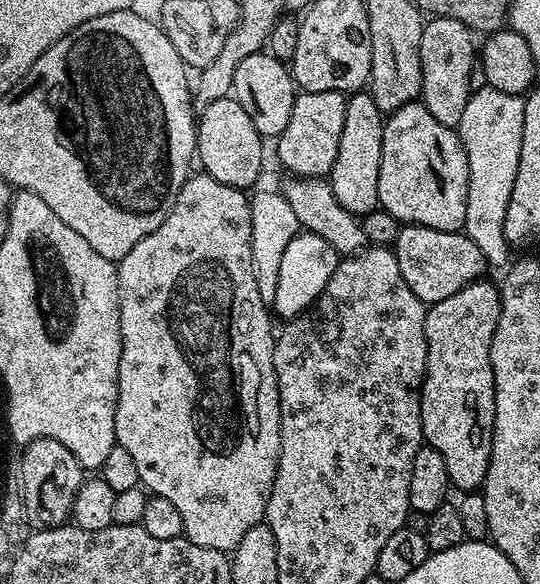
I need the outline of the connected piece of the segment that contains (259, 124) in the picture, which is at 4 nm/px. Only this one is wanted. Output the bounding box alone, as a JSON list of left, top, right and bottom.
[231,50,297,138]

